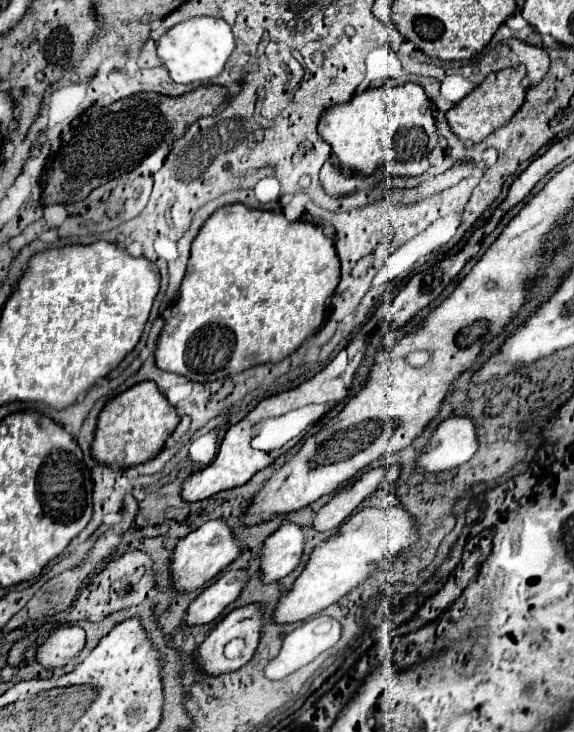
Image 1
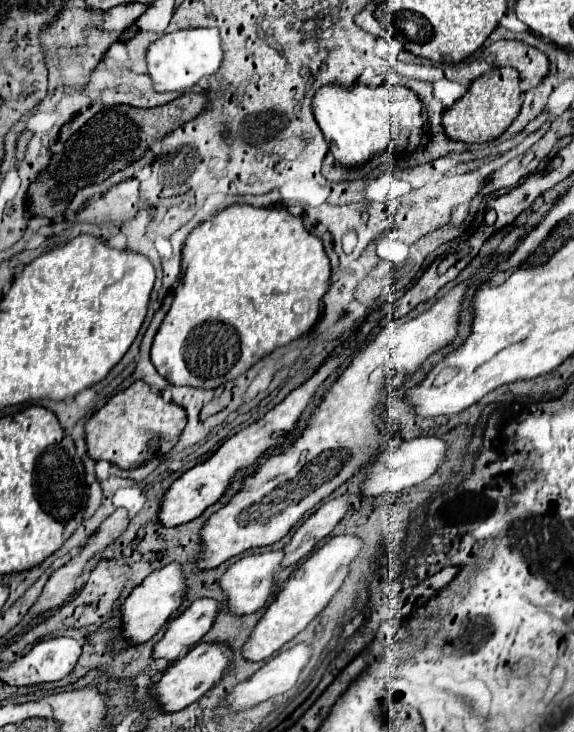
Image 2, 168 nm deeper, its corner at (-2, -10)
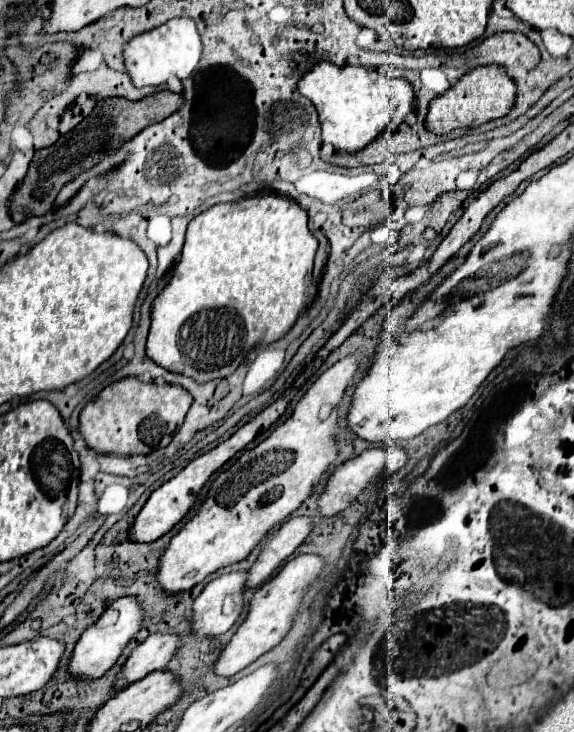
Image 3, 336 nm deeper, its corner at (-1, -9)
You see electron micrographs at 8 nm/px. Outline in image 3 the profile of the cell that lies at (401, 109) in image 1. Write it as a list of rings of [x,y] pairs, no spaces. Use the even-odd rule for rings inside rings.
[[[329,61],[317,63],[297,83],[301,95],[313,101],[319,123],[323,129],[323,141],[331,143],[337,151],[361,151],[381,131],[397,129],[405,115],[411,113],[415,91],[409,81],[401,77],[377,77],[377,71],[351,65],[333,65]]]

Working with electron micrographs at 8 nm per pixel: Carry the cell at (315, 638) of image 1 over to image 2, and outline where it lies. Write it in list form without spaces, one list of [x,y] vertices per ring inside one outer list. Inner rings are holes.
[[[302,642],[302,644],[296,644],[284,652],[280,652],[278,656],[274,656],[270,662],[266,662],[254,676],[250,676],[248,680],[240,682],[234,692],[230,692],[230,696],[226,698],[226,704],[230,704],[232,708],[236,710],[242,710],[242,708],[248,708],[248,706],[256,706],[258,702],[264,702],[272,696],[278,696],[278,694],[284,694],[288,692],[290,688],[294,688],[294,684],[298,682],[298,676],[302,674],[302,670],[306,668],[306,664],[310,662],[312,658],[312,646]]]

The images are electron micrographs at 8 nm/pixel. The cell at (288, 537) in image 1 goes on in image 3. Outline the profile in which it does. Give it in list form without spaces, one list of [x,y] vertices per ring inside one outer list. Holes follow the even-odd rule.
[[[247,571],[213,579],[193,601],[191,633],[197,639],[221,635],[233,627],[243,607],[243,583]]]

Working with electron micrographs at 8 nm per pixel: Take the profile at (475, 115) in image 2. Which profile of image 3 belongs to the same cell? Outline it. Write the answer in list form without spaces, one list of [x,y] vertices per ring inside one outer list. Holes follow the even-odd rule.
[[[483,65],[465,73],[453,87],[449,87],[449,91],[445,91],[443,95],[435,97],[429,103],[425,127],[437,135],[445,135],[459,127],[479,127],[485,121],[507,115],[513,107],[513,99],[515,99],[513,79],[507,77],[505,71],[501,71],[501,67]]]

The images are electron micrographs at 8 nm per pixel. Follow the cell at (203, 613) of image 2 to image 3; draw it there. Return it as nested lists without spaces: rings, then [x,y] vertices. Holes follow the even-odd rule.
[[[153,633],[149,635],[143,643],[139,643],[131,655],[127,657],[125,665],[115,677],[115,683],[125,681],[125,683],[135,683],[139,679],[145,679],[153,671],[161,671],[167,667],[169,659],[177,651],[179,637],[169,635],[169,633]]]

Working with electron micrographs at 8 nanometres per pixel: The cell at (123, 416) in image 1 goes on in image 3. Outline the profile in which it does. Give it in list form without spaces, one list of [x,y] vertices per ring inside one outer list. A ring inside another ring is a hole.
[[[125,377],[107,385],[93,401],[83,407],[79,415],[79,433],[97,453],[147,455],[171,443],[175,431],[183,425],[191,403],[193,397],[181,385],[157,385],[143,383],[137,377]]]

